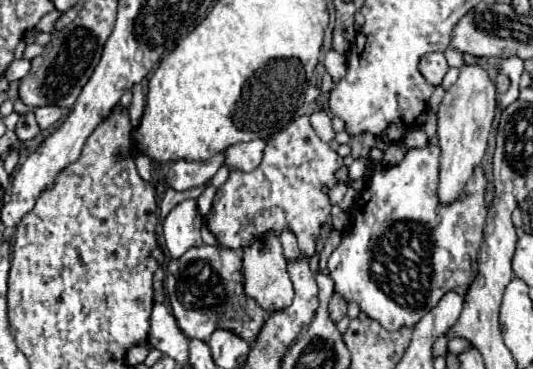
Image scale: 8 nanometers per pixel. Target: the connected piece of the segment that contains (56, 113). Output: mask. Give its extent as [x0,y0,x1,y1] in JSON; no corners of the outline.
[35,106,63,130]

